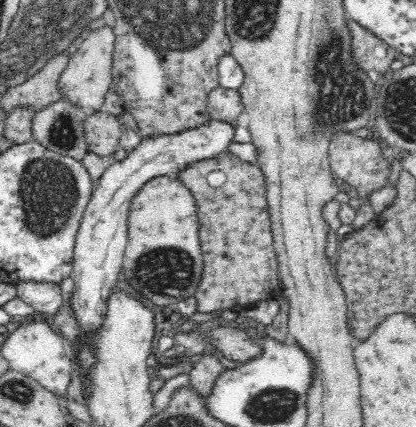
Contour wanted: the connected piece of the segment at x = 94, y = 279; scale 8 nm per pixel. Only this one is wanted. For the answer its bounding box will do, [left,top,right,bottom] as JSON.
[65,117,236,406]

